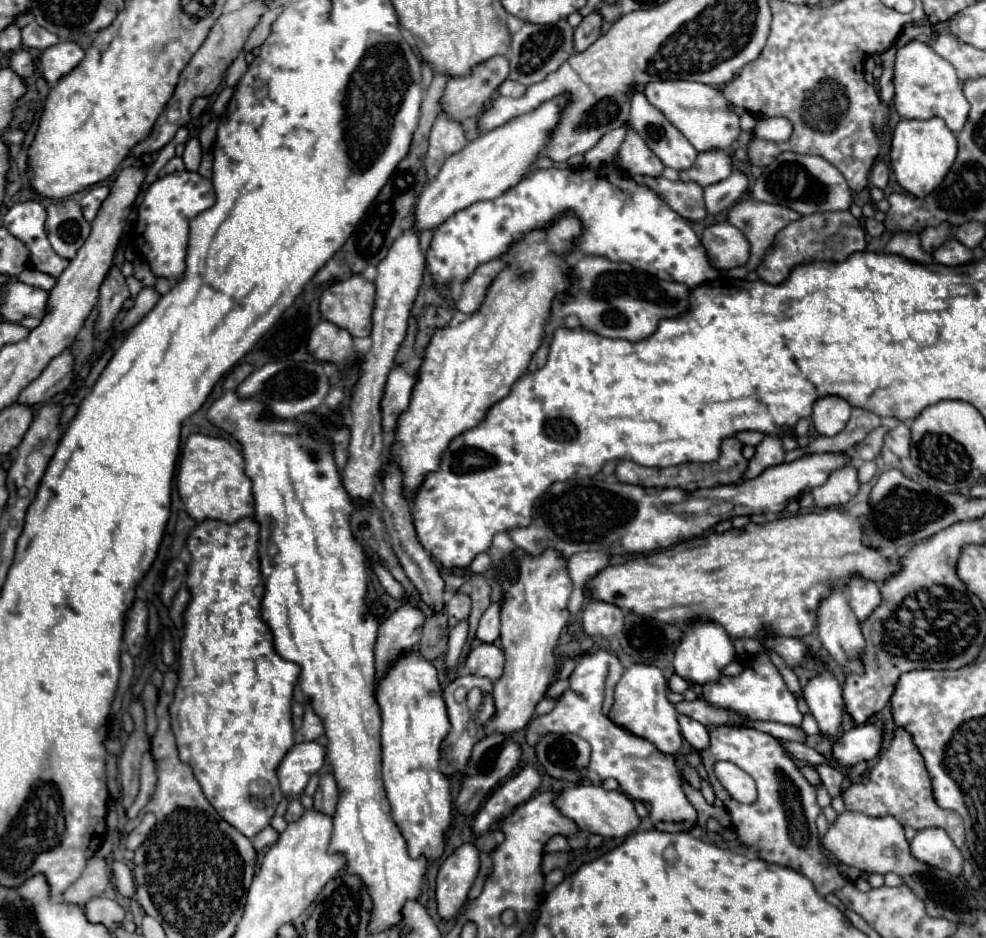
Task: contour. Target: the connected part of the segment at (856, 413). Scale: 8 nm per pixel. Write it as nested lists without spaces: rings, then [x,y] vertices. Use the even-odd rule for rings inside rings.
[[[852,408],[852,416],[842,432],[836,436],[818,436],[808,446],[796,448],[786,452],[786,462],[798,460],[806,454],[822,454],[822,452],[844,452],[856,442],[862,442],[874,428],[880,426],[880,416],[864,410],[864,408]]]

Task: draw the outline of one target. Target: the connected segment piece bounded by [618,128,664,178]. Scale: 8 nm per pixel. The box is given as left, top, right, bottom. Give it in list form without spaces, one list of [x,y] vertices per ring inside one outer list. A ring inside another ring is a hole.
[[[628,128],[626,140],[622,142],[620,150],[618,150],[622,168],[628,176],[652,176],[652,178],[660,178],[664,164],[660,162],[660,158],[656,158],[656,154],[652,154],[652,150],[648,150],[648,146],[644,146],[644,140]]]

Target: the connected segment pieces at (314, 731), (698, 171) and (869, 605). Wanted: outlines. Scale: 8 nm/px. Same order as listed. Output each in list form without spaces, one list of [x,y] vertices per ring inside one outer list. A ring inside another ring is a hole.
[[[306,704],[306,712],[304,712],[304,724],[302,728],[296,732],[296,742],[308,742],[308,740],[318,740],[324,734],[324,726],[320,722],[320,718],[316,718],[314,710]]]
[[[712,148],[712,150],[700,152],[694,166],[680,172],[680,180],[698,182],[702,188],[706,188],[710,184],[716,184],[716,182],[728,178],[730,172],[732,172],[730,152]]]
[[[854,574],[848,584],[848,602],[856,614],[856,618],[862,622],[872,614],[872,610],[880,604],[880,586],[872,580],[862,578],[860,574]]]

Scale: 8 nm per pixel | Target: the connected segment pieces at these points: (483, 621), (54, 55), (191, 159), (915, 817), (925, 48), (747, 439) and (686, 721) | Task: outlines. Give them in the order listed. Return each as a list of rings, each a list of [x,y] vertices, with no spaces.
[[[500,602],[492,604],[484,612],[484,616],[480,618],[478,630],[476,630],[476,638],[486,644],[494,644],[498,636],[500,636]]]
[[[60,42],[56,46],[46,48],[40,56],[42,74],[46,82],[54,86],[62,76],[66,76],[72,68],[76,68],[82,58],[84,50],[76,42]]]
[[[196,136],[186,142],[186,150],[184,150],[182,158],[184,158],[184,164],[188,170],[192,170],[192,172],[198,170],[200,160],[202,160],[202,148],[200,148],[200,142]]]
[[[896,728],[892,734],[890,746],[880,754],[878,762],[870,768],[866,782],[852,784],[844,794],[846,810],[864,812],[868,816],[894,816],[902,826],[912,826],[914,830],[926,828],[942,828],[952,842],[962,848],[964,846],[964,820],[960,814],[952,810],[940,808],[932,798],[930,776],[926,772],[924,760],[916,750],[912,738],[908,738],[906,730]]]
[[[912,40],[906,46],[896,50],[894,58],[894,108],[902,118],[942,118],[952,132],[960,132],[964,122],[968,120],[970,104],[962,94],[962,82],[956,76],[954,66],[938,56],[928,44],[920,40]]]
[[[746,430],[746,432],[738,432],[738,434],[736,434],[736,438],[738,438],[742,444],[756,446],[756,444],[764,438],[764,434],[762,434],[762,432],[750,432],[750,430]]]
[[[680,716],[680,734],[684,736],[684,740],[698,752],[708,748],[708,730],[700,724],[700,722],[692,722],[690,718]]]

